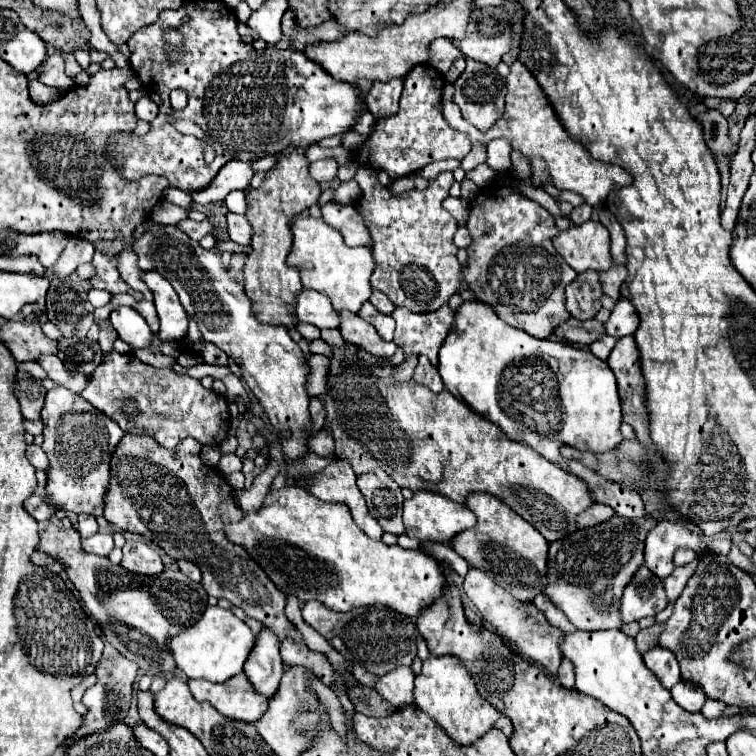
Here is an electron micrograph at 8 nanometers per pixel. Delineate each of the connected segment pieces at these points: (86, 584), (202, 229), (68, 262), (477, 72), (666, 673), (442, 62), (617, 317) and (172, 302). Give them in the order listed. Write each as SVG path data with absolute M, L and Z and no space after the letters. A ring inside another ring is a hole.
M49 524L39 534L37 550L57 558L73 586L79 590L91 616L101 626L101 634L125 658L151 674L173 672L177 666L169 654L169 638L187 630L207 608L207 594L199 582L193 582L183 572L165 570L159 576L137 576L123 566L111 564L109 558L81 550L79 532Z
M185 218L185 220L181 220L181 222L177 224L177 228L183 230L191 240L201 240L205 234L213 234L213 226L211 226L209 220L193 222L193 220Z
M71 238L67 248L63 250L63 254L57 260L55 266L55 274L57 276L69 276L77 270L79 264L83 262L91 262L95 254L95 246L83 238Z
M467 58L467 68L455 82L453 102L461 108L461 114L465 120L469 120L479 130L487 130L489 126L493 126L503 116L505 94L507 94L505 80L499 76L499 72L495 68L489 68L489 66L477 62L473 58Z
M655 646L643 654L643 662L661 680L661 684L665 688L673 688L681 680L679 664L677 664L677 658L671 650Z
M437 38L429 50L431 50L431 60L429 60L429 64L431 64L433 68L441 70L443 74L451 68L451 64L453 64L457 58L465 58L465 54L463 54L451 40L445 40L445 38Z
M621 298L611 310L611 318L607 320L605 328L607 328L607 334L615 338L635 334L635 330L639 328L639 316L635 306L627 298Z
M155 270L141 272L141 280L153 292L153 302L157 308L157 316L161 320L159 338L167 340L167 342L177 342L177 340L185 338L189 316L187 316L185 308L181 306L173 286Z

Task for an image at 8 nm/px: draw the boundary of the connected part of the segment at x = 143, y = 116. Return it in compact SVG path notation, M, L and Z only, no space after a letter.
M147 94L141 96L141 98L137 100L137 104L135 104L135 114L137 114L139 120L147 120L147 122L151 122L151 120L157 116L157 112L159 112L157 104L155 104Z

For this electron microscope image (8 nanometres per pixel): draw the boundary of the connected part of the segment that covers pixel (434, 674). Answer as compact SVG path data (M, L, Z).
M431 656L423 662L421 674L415 678L415 704L427 716L431 716L433 722L437 722L437 726L445 734L449 734L451 740L461 746L471 746L501 718L501 714L479 696L471 674L465 670L465 666L461 666L461 660L455 656Z

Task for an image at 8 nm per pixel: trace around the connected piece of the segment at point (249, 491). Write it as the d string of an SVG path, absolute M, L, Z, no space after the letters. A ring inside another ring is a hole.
M271 460L267 464L267 468L255 476L251 488L243 488L243 490L235 490L235 502L239 502L239 508L245 512L253 512L259 510L263 506L263 500L267 496L267 490L273 482L273 478L279 472L279 464L275 460Z

